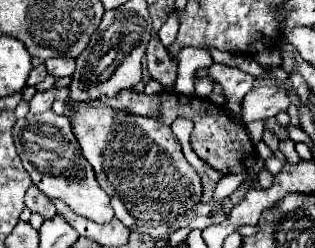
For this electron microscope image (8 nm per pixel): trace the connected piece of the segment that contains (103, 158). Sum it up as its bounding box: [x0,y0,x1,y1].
[72,104,202,222]

